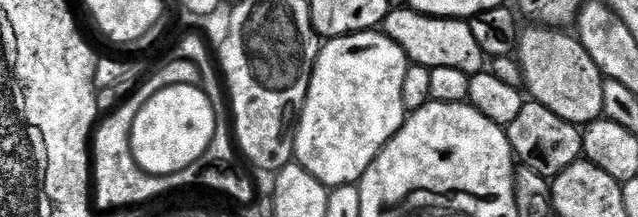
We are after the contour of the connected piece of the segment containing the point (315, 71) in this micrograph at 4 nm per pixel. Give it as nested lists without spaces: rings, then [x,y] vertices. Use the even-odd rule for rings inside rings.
[[[381,30],[353,32],[347,36],[335,36],[327,39],[321,45],[320,51],[312,65],[312,71],[309,73],[306,86],[306,98],[302,101],[300,111],[297,113],[297,116],[299,115],[298,129],[295,132],[293,129],[292,132],[292,156],[294,152],[293,159],[296,163],[304,170],[308,170],[308,174],[312,174],[321,184],[326,185],[327,189],[339,188],[345,184],[357,184],[361,180],[362,175],[368,170],[370,163],[380,154],[380,150],[399,132],[403,122],[406,121],[408,113],[402,101],[402,86],[407,67],[408,61],[404,50],[400,50],[400,46],[396,46],[396,42],[392,42],[392,38],[388,38],[386,33]]]

